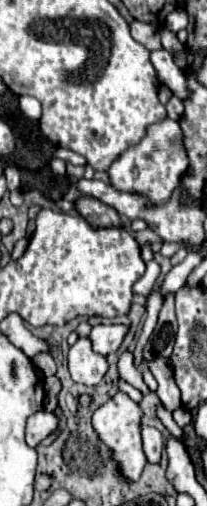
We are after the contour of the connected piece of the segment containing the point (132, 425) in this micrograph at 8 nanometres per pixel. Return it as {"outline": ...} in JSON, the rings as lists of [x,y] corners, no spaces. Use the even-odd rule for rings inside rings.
{"outline":[[[118,392],[114,398],[110,398],[92,416],[92,424],[94,424],[94,430],[96,430],[98,438],[102,438],[102,442],[106,442],[106,446],[110,446],[110,450],[114,450],[114,458],[118,458],[118,462],[122,466],[122,474],[126,474],[126,478],[130,482],[138,480],[144,464],[148,462],[146,454],[142,450],[140,416],[142,416],[142,412],[140,412],[138,404],[124,392]]]}

